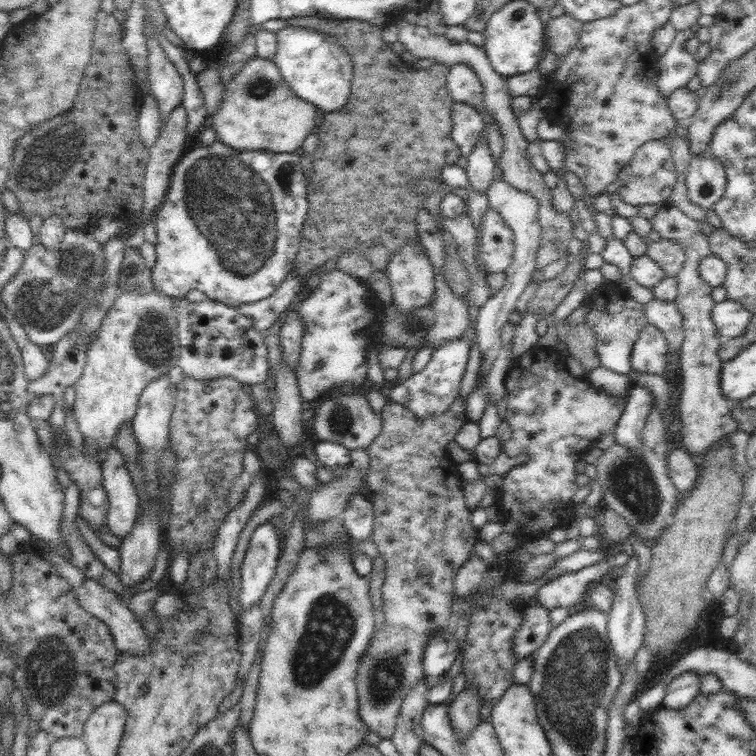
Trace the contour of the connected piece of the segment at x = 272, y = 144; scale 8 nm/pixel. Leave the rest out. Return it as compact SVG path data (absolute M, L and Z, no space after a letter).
M254 57L224 89L220 108L209 116L209 125L216 132L217 140L232 148L300 152L302 142L320 121L320 116L316 116L320 112L317 107L294 94L273 61Z

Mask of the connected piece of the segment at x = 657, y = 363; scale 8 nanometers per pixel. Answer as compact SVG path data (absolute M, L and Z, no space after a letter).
M647 322L631 352L632 368L641 373L664 374L669 356L664 332Z

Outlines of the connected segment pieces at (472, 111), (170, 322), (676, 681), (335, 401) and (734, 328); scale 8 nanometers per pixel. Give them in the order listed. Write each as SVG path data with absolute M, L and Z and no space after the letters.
M465 103L456 106L458 108L454 108L451 139L459 148L459 154L467 158L481 138L480 132L484 127L483 116L476 108L466 106Z
M155 289L147 293L138 291L119 293L114 304L108 309L107 316L102 320L95 339L89 344L85 354L85 367L82 374L75 382L74 414L79 426L79 431L84 436L84 442L102 451L107 451L114 446L114 437L118 428L124 422L132 420L137 411L140 395L146 385L161 374L179 364L181 346L179 343L176 320L175 297L160 294Z
M684 672L670 680L667 685L663 707L681 709L688 706L700 695L700 676L694 672Z
M362 389L358 393L334 392L334 396L326 396L319 404L314 404L314 434L319 441L334 441L343 444L348 450L365 448L367 451L372 441L379 436L382 425L381 417L370 406Z
M724 300L715 303L711 310L711 319L716 324L720 337L743 337L749 334L753 312L741 306L739 302Z

